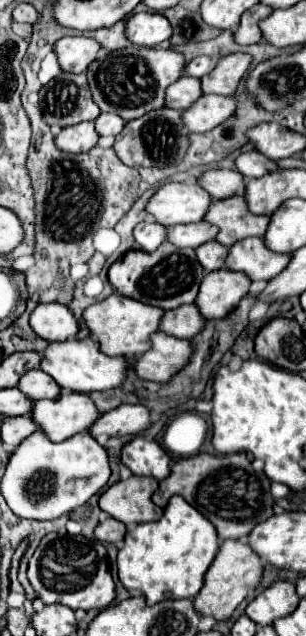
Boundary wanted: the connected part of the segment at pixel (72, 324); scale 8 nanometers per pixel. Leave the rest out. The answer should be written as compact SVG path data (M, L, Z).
M39 304L31 314L31 328L49 342L65 342L77 336L79 322L63 304Z

